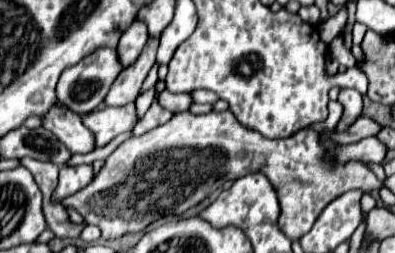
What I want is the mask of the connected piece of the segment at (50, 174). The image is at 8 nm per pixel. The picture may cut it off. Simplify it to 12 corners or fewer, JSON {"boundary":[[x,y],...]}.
{"boundary":[[23,158],[21,164],[33,172],[43,192],[51,200],[57,188],[59,166]]}

